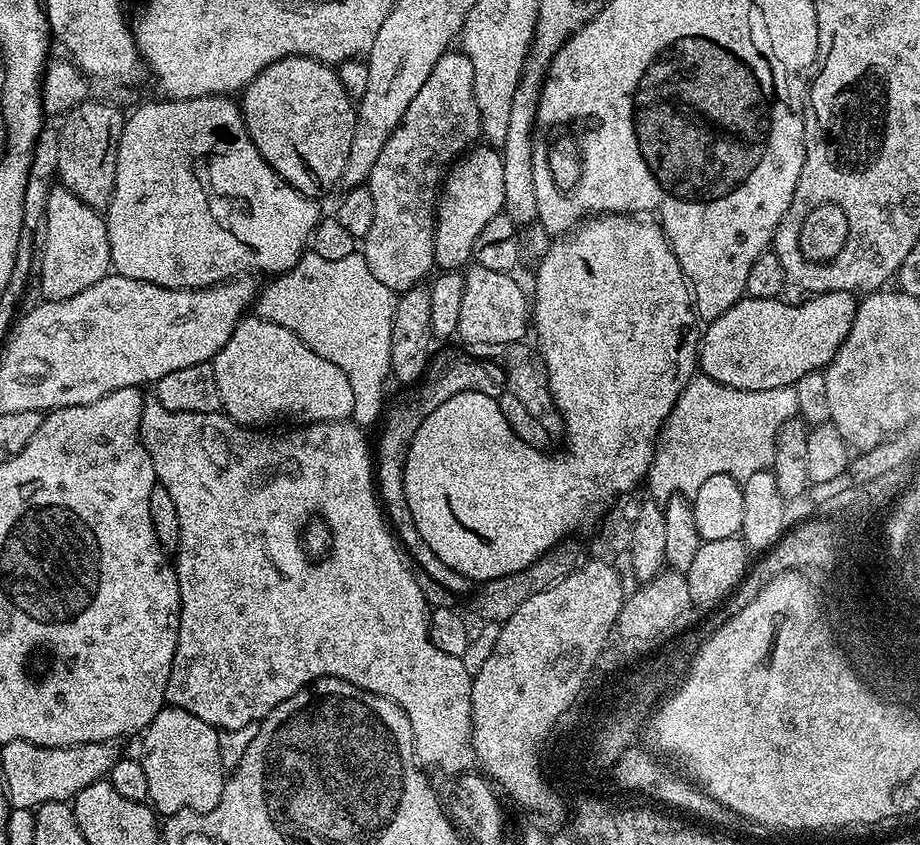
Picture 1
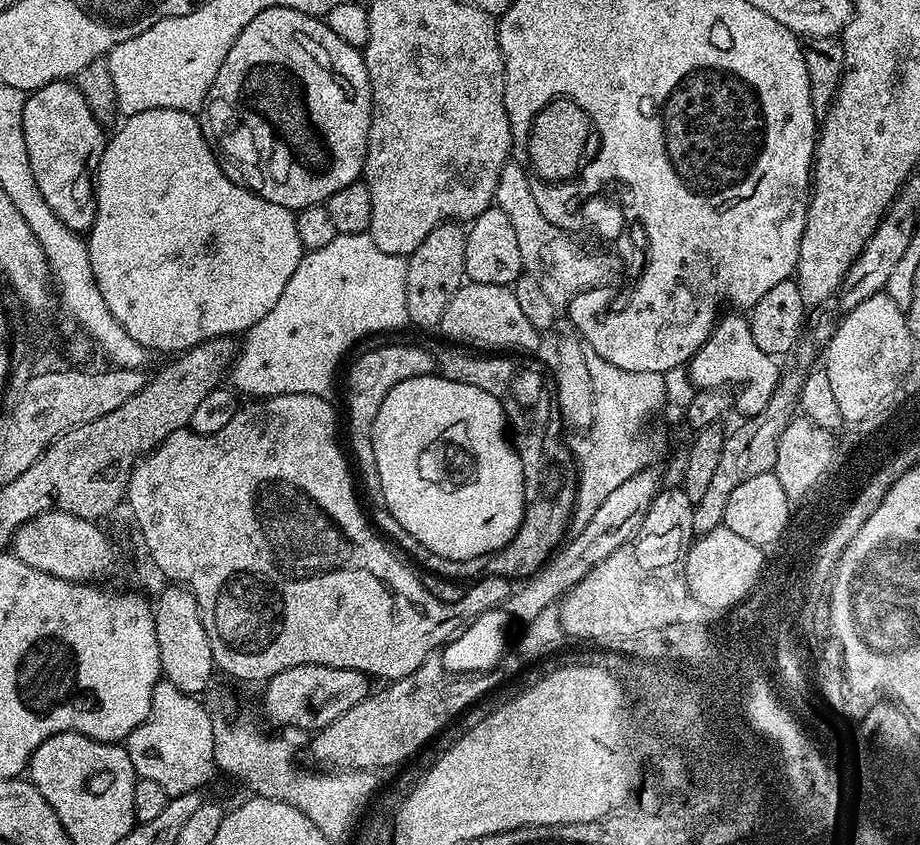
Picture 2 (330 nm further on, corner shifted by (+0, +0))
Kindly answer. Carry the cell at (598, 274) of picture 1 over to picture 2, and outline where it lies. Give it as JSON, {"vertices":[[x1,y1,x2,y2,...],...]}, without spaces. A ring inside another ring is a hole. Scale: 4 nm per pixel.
{"vertices":[[439,374,409,378,400,382,382,400,373,426,374,462,378,462,378,478,380,479,380,500,390,510,390,514,410,534,417,545,428,552,441,556,444,560,455,562,470,558,485,558,499,548,505,548,514,538,520,523,524,520,526,501,524,499,524,479,522,478,522,462,506,431,504,406,499,396,492,396,486,390,478,390,478,386,470,386,466,382,450,382]]}

